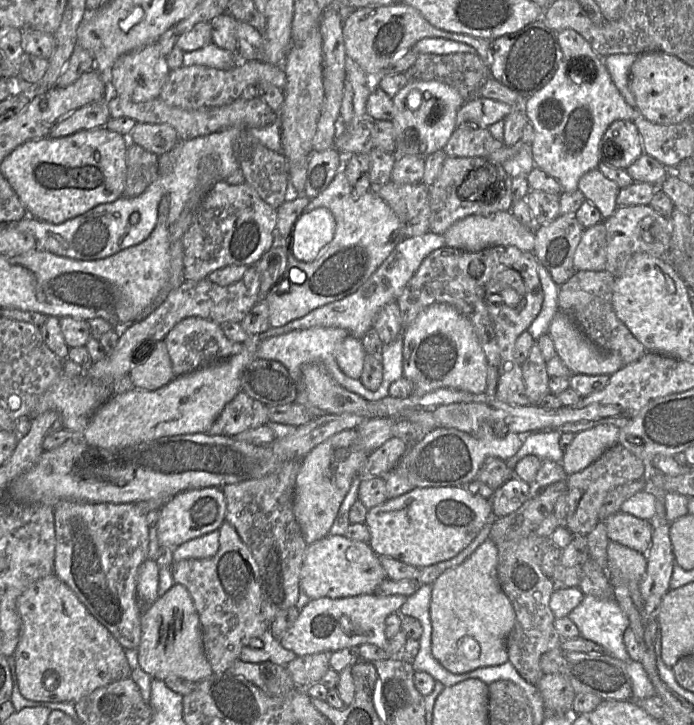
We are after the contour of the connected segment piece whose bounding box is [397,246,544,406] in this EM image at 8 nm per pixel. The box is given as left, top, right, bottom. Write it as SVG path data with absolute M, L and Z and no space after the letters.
M444 246L430 253L406 284L397 299L403 326L413 323L419 314L435 303L456 308L474 326L487 360L487 387L489 399L515 406L531 405L526 395L520 364L514 357L514 346L520 334L528 329L541 311L544 294L538 275L538 261L531 251L514 246L493 246L478 252L469 252Z

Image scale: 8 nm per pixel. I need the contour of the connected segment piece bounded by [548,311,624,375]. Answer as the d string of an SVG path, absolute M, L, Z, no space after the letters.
M563 311L554 315L548 334L557 356L572 374L612 375L624 367L617 353L602 350Z

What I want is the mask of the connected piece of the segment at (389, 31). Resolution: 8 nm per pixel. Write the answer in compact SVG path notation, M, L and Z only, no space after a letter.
M402 2L355 9L343 22L343 39L348 58L356 62L370 77L375 76L401 53L422 38L446 38L473 47L476 55L489 68L492 65L490 41L467 34L454 33L430 24L414 7Z

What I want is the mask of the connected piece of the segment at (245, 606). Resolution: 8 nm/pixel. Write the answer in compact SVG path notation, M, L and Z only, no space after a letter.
M226 520L223 521L221 526L219 527L219 549L217 553L211 557L206 559L184 559L179 562L176 562L171 565L171 571L173 580L175 583L181 584L186 587L188 590L197 613L199 615L201 630L202 630L202 639L203 639L203 647L205 651L205 655L210 663L213 673L223 673L229 669L229 667L240 657L240 653L243 647L251 646L253 648L261 648L263 646L263 642L259 636L261 636L265 631L270 629L270 623L268 622L262 614L261 610L261 588L259 584L259 572L256 566L256 563L253 559L250 549L248 546L242 541L236 529Z

